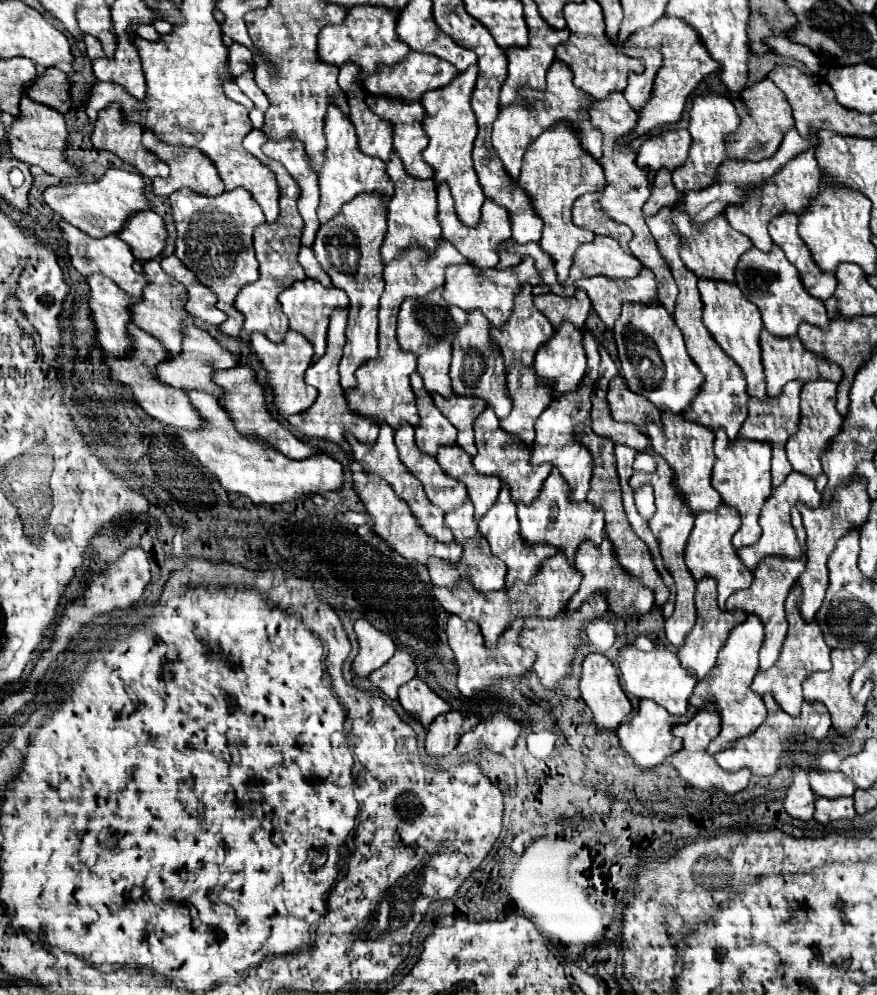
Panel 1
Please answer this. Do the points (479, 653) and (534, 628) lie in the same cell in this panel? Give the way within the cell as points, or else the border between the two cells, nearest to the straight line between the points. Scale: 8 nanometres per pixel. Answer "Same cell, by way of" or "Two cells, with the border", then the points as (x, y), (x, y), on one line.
Two cells, with the border (524, 618), (524, 624), (518, 641), (522, 647), (532, 650), (533, 654), (535, 654), (532, 669)

